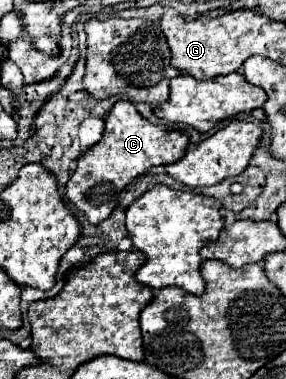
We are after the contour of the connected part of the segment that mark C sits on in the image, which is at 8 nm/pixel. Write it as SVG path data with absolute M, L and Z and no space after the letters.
M119 100L105 118L105 134L101 142L79 158L77 170L67 184L67 198L87 214L91 224L99 224L119 206L119 194L129 182L145 174L151 166L171 164L173 160L183 158L187 146L189 134L155 126L137 112L133 102Z

